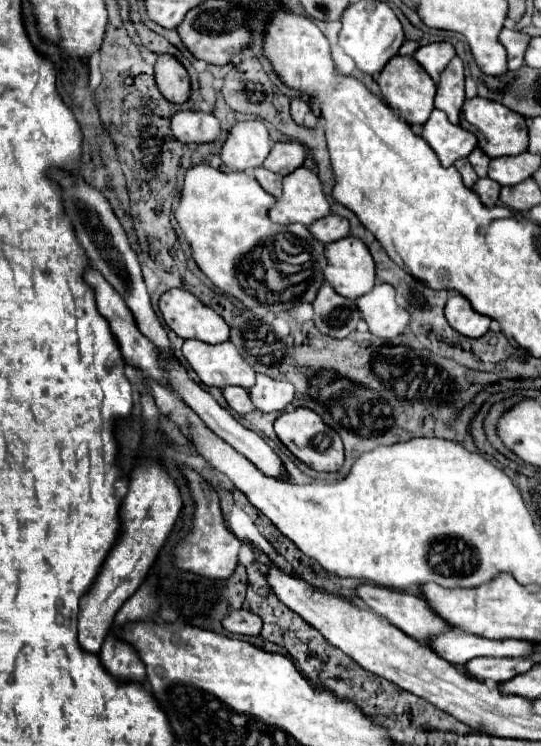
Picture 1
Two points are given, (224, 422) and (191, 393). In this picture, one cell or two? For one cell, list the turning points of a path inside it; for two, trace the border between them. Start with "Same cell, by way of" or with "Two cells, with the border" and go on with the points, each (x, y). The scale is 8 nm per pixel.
Same cell, by way of (209, 405)

